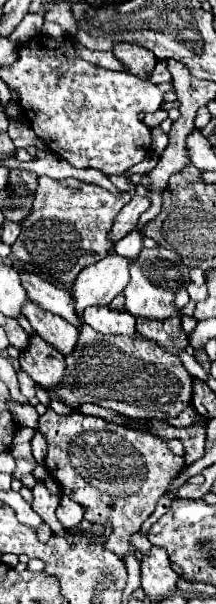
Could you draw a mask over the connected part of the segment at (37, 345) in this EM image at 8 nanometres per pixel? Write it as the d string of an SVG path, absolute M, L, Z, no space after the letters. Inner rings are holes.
M39 335L29 337L29 345L19 357L21 369L41 387L57 385L65 375L65 357Z

